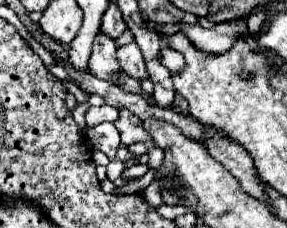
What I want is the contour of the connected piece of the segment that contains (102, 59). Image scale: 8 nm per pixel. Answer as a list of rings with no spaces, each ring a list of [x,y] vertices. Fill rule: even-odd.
[[[98,32],[96,40],[94,40],[92,56],[90,56],[90,74],[98,76],[110,84],[118,84],[118,80],[112,74],[120,74],[120,72],[122,72],[122,68],[116,60],[114,40],[110,40],[108,36]]]

